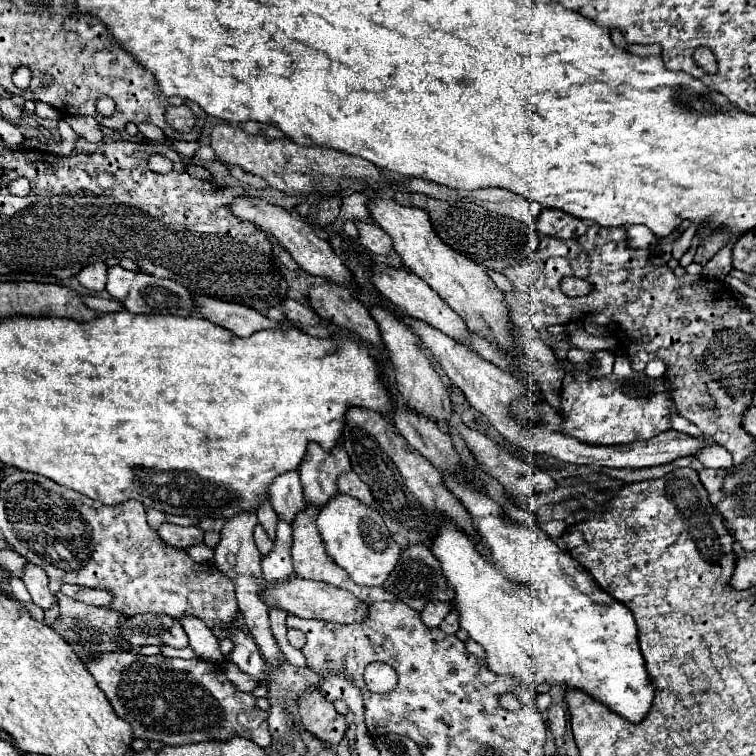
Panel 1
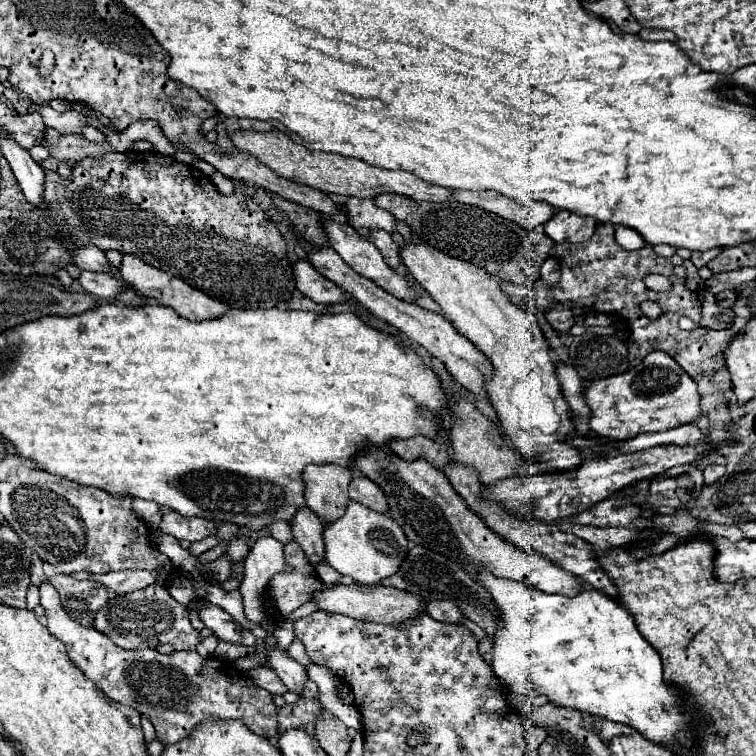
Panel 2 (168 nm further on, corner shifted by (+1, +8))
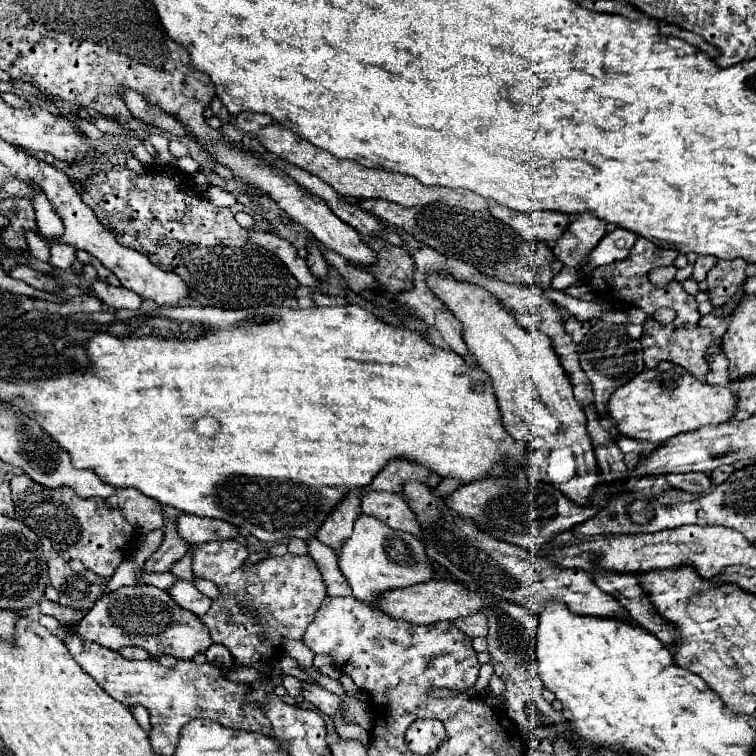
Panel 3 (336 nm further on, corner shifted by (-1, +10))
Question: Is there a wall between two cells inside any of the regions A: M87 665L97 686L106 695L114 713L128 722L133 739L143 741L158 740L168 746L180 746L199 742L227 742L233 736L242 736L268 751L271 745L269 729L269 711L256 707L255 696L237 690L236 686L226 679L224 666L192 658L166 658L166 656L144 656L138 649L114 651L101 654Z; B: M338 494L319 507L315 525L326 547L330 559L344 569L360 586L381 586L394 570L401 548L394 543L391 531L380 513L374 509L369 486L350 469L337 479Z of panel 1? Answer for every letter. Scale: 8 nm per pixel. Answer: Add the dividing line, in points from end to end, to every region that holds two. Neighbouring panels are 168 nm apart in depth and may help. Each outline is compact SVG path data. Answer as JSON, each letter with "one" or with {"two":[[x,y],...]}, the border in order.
{"A":"one","B":{"two":[[338,491],[347,493],[370,505]]}}

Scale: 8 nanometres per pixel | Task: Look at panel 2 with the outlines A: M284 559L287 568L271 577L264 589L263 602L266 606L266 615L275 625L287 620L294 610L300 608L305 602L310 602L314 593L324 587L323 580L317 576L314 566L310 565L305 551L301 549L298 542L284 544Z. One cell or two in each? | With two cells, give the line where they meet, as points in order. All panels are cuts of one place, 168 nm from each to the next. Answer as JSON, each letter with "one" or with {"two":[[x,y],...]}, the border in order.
{"A":"one"}

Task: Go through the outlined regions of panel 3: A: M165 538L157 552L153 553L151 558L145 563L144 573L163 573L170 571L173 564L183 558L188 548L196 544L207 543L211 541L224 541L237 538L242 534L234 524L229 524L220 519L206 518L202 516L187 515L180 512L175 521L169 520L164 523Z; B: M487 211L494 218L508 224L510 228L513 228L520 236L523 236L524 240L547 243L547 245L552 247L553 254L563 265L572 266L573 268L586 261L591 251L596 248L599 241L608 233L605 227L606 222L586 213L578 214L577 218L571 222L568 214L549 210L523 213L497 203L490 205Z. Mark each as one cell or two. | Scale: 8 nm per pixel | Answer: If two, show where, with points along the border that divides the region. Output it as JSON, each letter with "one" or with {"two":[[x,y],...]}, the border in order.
{"A":{"two":[[175,521],[176,532],[190,546]]},"B":{"two":[[570,221],[561,234],[551,246]]}}

